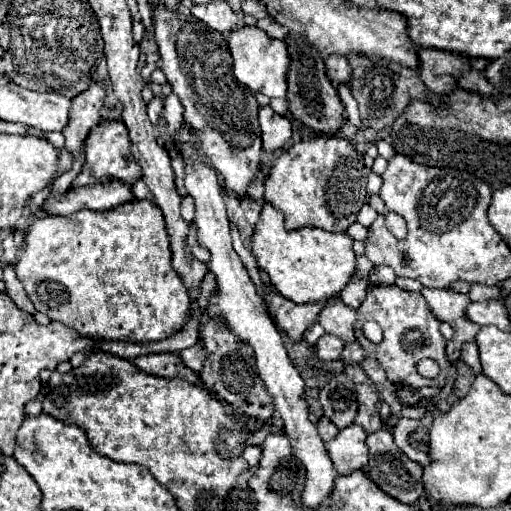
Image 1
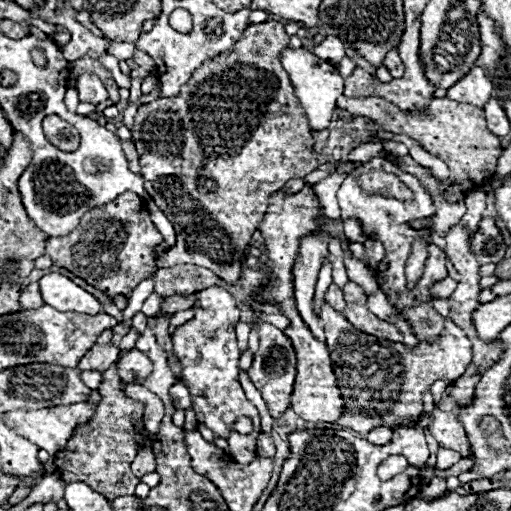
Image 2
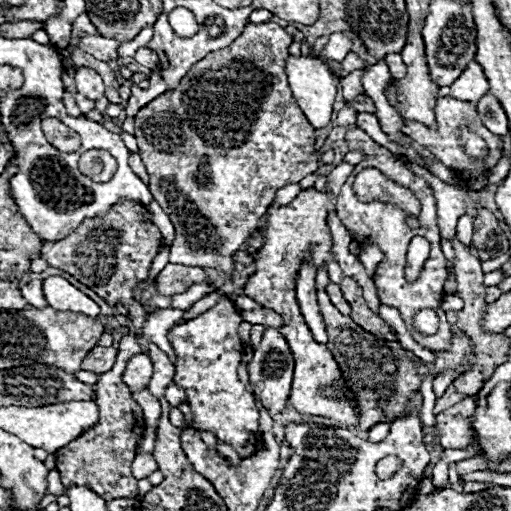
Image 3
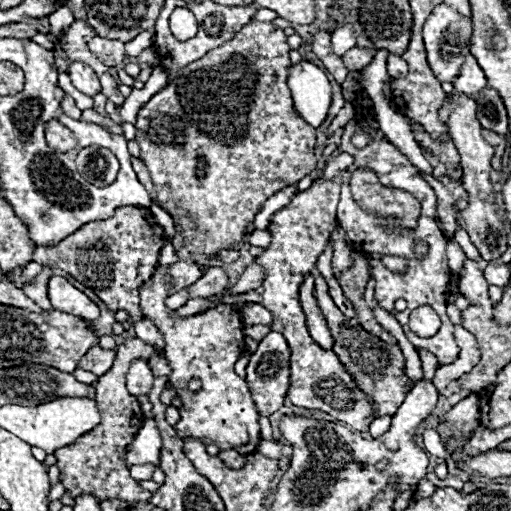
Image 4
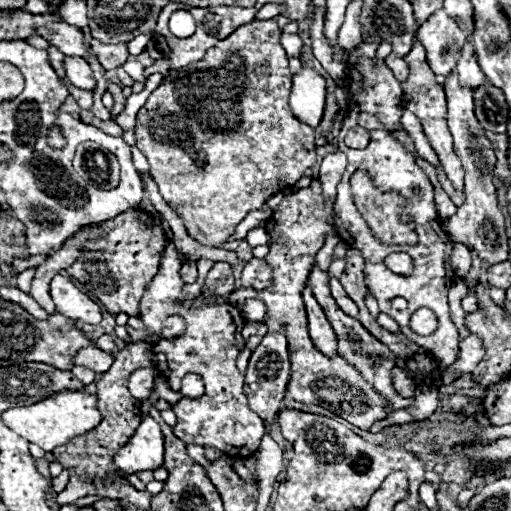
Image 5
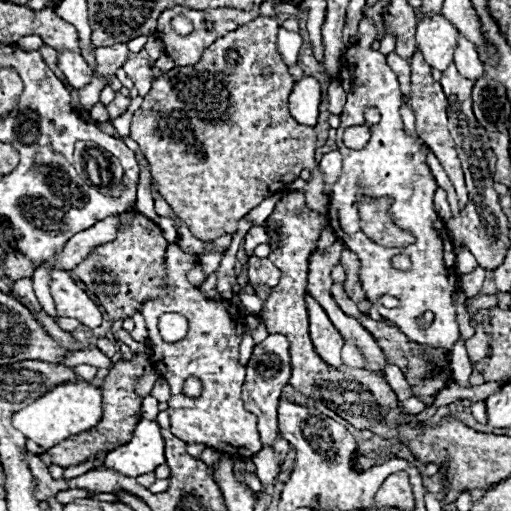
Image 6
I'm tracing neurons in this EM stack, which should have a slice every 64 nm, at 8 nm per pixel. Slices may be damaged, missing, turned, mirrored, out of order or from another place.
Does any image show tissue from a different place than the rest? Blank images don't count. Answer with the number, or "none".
1

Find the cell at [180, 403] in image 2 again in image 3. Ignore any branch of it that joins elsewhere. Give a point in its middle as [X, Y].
[175, 395]

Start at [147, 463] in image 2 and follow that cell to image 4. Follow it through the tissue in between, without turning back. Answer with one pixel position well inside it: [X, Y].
[143, 472]

